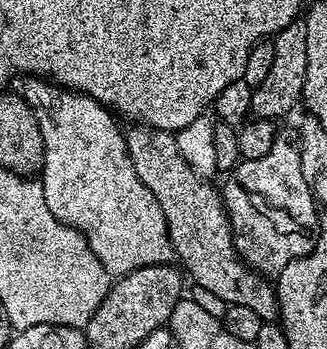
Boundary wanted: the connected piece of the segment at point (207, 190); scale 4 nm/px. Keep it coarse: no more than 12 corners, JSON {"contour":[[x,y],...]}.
{"contour":[[171,132],[124,141],[179,267],[221,305],[277,319],[273,281],[238,254],[221,189]]}

